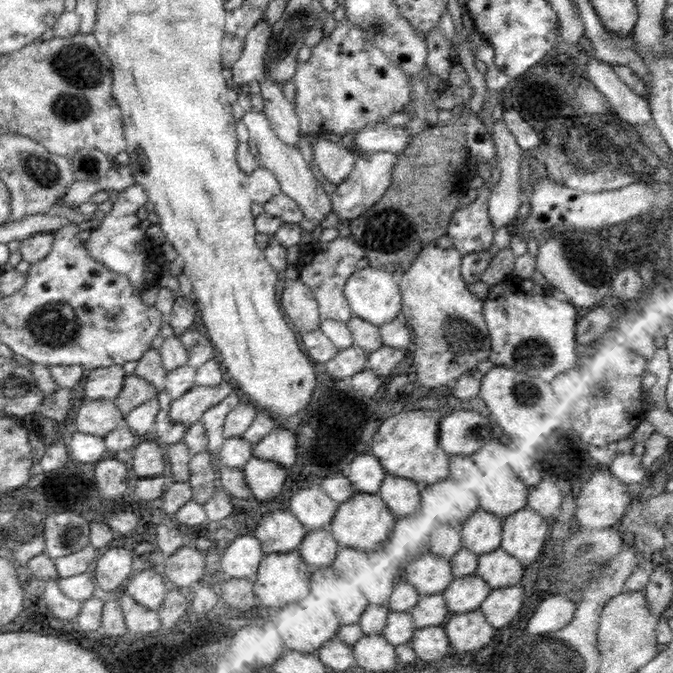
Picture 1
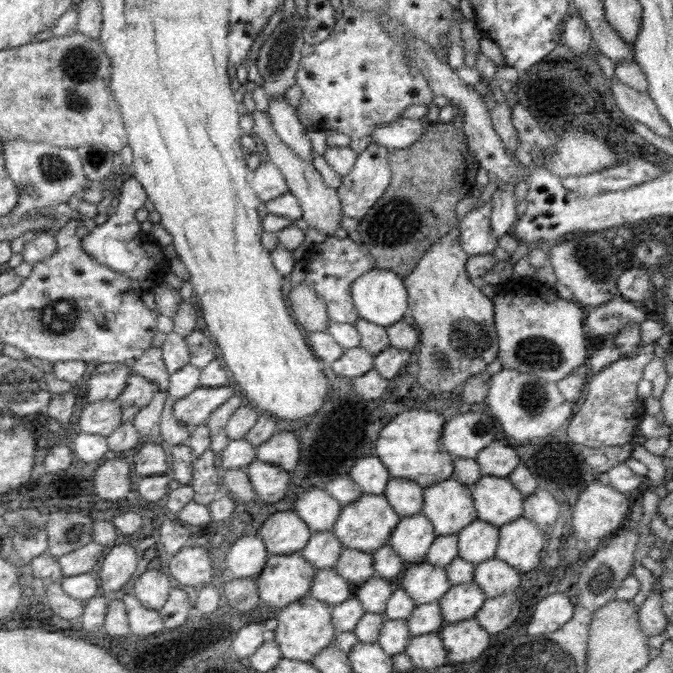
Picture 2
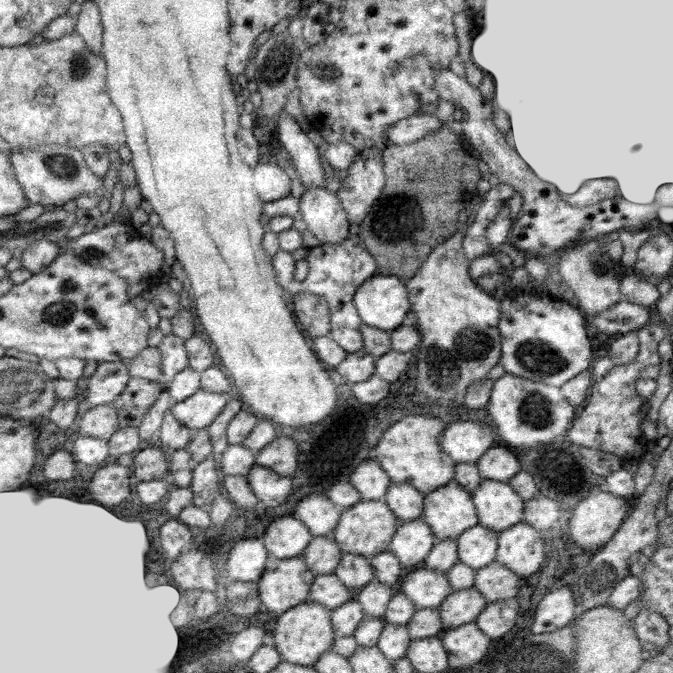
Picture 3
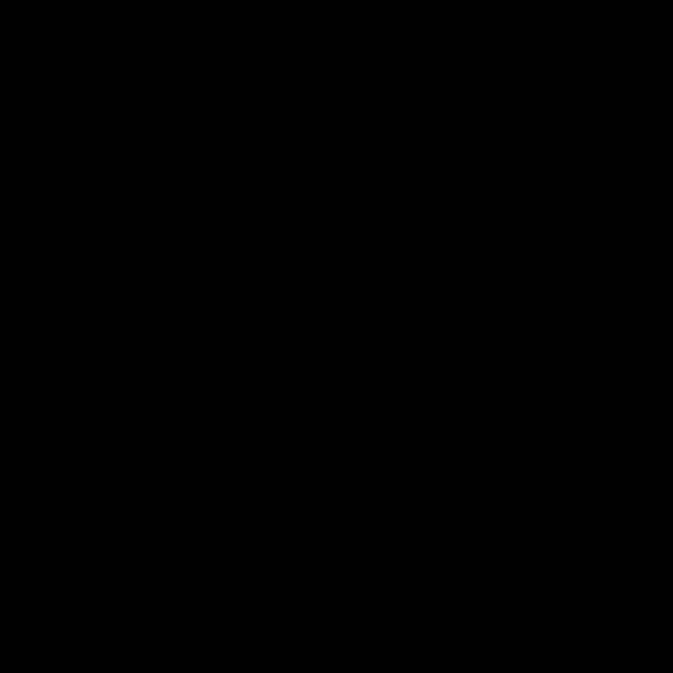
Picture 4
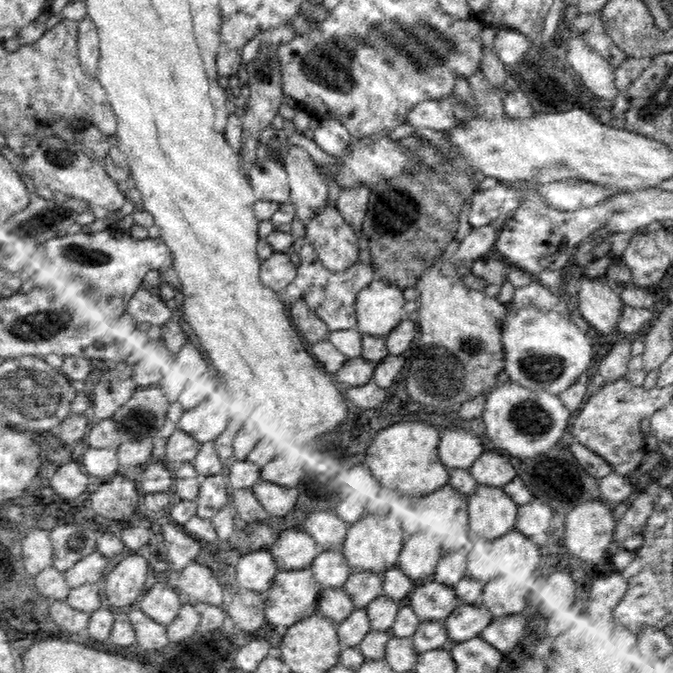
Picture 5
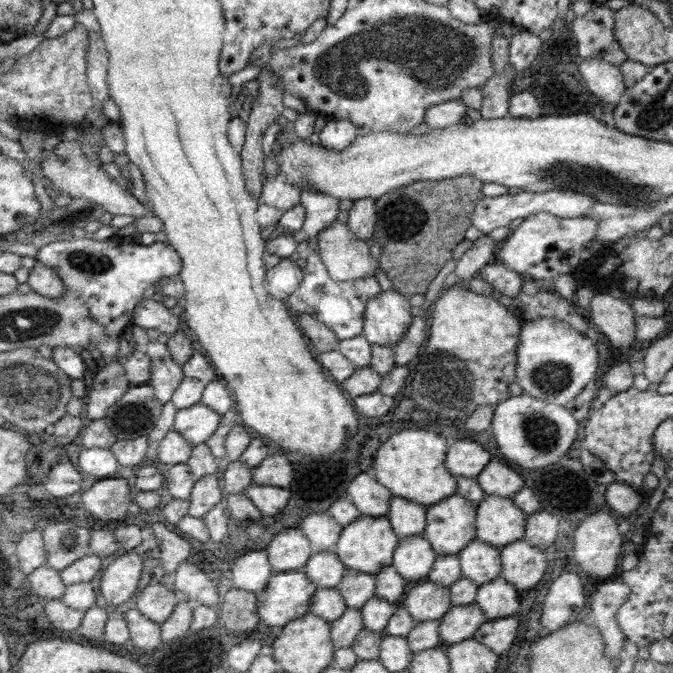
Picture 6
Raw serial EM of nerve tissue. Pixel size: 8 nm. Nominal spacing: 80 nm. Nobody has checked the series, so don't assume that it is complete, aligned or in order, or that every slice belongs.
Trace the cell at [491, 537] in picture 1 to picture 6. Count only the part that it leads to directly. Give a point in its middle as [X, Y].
[478, 560]

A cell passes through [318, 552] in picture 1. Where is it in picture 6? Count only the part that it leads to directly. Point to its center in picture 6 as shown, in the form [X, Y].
[324, 570]

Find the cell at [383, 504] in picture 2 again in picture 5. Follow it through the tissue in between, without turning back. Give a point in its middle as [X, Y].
[372, 544]

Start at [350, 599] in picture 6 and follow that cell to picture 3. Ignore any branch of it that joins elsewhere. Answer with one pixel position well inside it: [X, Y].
[354, 571]

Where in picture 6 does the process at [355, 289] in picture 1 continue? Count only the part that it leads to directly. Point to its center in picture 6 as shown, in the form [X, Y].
[388, 314]

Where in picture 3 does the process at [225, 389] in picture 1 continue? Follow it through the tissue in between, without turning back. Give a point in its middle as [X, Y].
[196, 412]

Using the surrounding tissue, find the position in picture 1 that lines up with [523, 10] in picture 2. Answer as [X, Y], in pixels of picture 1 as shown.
[519, 13]

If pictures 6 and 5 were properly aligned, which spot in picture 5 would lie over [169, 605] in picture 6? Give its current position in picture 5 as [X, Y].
[176, 609]

